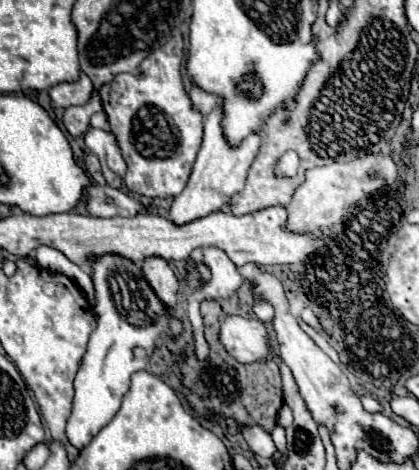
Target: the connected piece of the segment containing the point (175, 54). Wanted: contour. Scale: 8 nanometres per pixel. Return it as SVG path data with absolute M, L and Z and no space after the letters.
M174 32L174 36L160 48L154 50L142 64L142 76L134 74L118 74L110 84L104 84L98 92L104 104L104 110L110 120L112 132L118 136L124 160L128 164L126 172L126 186L134 194L142 194L148 198L168 198L178 196L190 178L192 166L196 162L196 154L202 146L204 136L204 116L192 106L190 96L182 84L182 52L184 52L184 38L182 32Z

